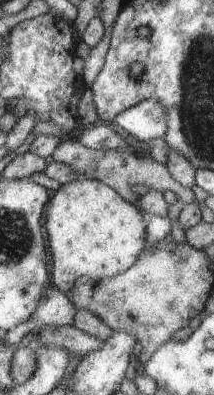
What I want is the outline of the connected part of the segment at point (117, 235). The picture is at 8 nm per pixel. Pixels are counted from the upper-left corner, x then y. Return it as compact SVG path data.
M88 178L61 184L49 201L45 223L49 231L49 255L53 259L53 287L68 294L79 277L106 280L132 268L145 250L145 227L143 213L111 186Z

